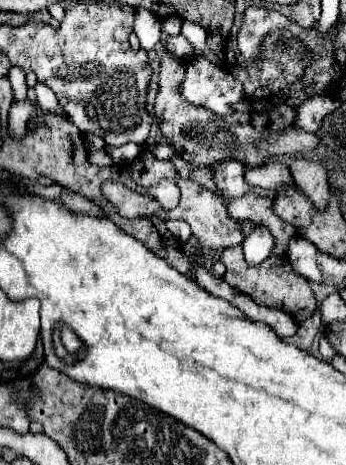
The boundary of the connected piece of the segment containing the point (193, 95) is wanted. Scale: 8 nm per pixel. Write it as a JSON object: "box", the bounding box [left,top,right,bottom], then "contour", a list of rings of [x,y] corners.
{"box":[182,58,244,116],"contour":[[[194,58],[186,66],[182,98],[218,116],[226,116],[232,114],[232,104],[244,98],[244,90],[228,68],[220,70],[202,58]]]}

